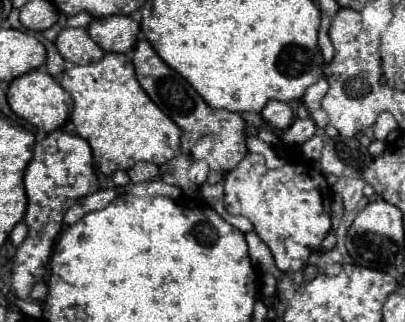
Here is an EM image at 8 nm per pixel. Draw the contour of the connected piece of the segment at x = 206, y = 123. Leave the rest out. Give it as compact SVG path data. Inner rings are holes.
M139 40L133 48L133 64L135 64L135 74L149 94L149 98L175 122L179 124L189 138L201 138L205 134L215 134L215 146L211 156L207 158L207 164L211 170L223 172L223 170L233 170L239 160L247 154L245 122L237 112L229 110L219 110L211 108L191 86L189 82L179 76L175 70L171 70L153 50L153 46L147 40Z

